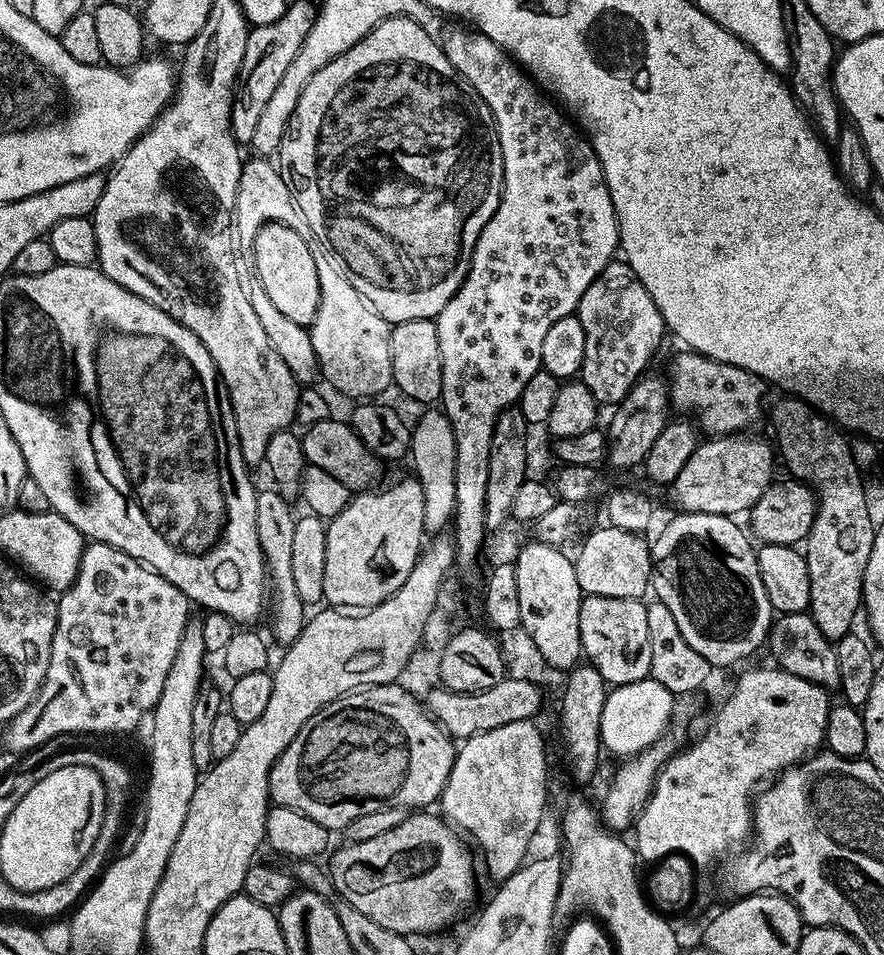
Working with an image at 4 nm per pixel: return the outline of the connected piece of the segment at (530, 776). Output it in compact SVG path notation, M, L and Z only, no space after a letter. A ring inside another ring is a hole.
M530 720L506 722L498 730L486 730L463 741L438 801L444 819L480 847L484 864L496 882L510 878L525 863L528 847L544 820L548 752L538 725Z

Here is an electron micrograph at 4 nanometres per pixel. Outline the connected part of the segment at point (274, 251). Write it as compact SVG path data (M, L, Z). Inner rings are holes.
M263 224L250 245L254 274L266 290L266 298L274 302L274 310L290 322L311 325L314 314L318 314L318 269L314 266L314 254L310 254L310 243L300 233L299 227L291 224Z

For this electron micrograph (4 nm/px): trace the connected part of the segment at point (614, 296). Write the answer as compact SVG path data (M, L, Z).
M613 262L604 267L604 275L590 282L586 294L582 294L578 315L586 330L586 356L579 379L601 405L615 406L641 379L652 348L658 347L660 339L666 336L662 314L632 275L632 267L627 262Z

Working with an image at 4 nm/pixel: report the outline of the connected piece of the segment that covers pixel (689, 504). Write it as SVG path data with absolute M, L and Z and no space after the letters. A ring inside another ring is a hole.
M748 434L711 437L696 446L670 486L679 511L733 517L752 508L772 482L774 450L770 444L750 437Z

